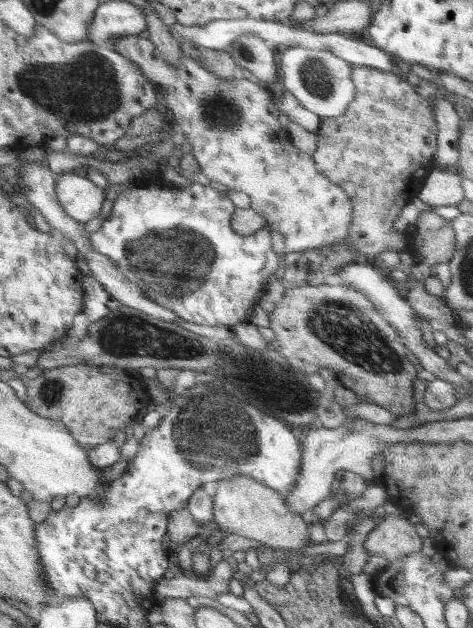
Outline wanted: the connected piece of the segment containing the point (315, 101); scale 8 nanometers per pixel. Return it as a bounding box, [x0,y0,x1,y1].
[278,46,356,118]

